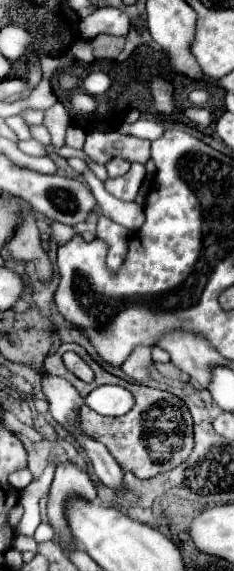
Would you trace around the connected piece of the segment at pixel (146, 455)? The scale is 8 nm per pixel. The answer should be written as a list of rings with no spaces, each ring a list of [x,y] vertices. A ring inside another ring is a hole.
[[[60,344],[60,348],[50,354],[44,362],[46,370],[54,376],[60,376],[60,378],[66,378],[68,382],[74,384],[74,388],[80,392],[82,398],[86,398],[94,388],[102,386],[102,384],[118,384],[118,386],[124,386],[128,388],[134,398],[136,398],[136,406],[126,414],[126,416],[120,416],[120,418],[110,418],[110,416],[98,416],[92,408],[88,406],[82,406],[80,410],[80,422],[82,422],[82,430],[86,434],[90,434],[92,438],[98,438],[102,444],[106,444],[106,448],[112,452],[112,456],[116,458],[116,462],[136,474],[138,478],[152,478],[156,474],[162,474],[162,472],[168,472],[172,468],[176,468],[178,464],[182,464],[192,448],[194,448],[194,438],[192,438],[192,416],[186,408],[186,404],[170,394],[170,392],[164,392],[164,390],[154,390],[154,388],[146,388],[146,386],[138,386],[138,384],[130,384],[122,378],[116,378],[112,376],[110,372],[106,372],[100,364],[96,364],[90,354],[86,354],[86,350],[80,346],[80,344]],[[66,350],[74,350],[80,358],[86,360],[86,364],[94,370],[94,382],[86,384],[82,382],[80,378],[76,378],[62,362],[62,354]]]

